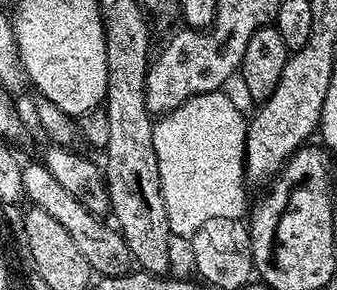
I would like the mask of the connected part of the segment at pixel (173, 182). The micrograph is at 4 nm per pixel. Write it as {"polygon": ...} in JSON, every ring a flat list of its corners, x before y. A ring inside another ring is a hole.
{"polygon":[[223,90,211,91,190,97,182,105,155,120,154,153,158,153,158,173,166,213,170,217,173,236,191,237,200,225,214,217,243,220,250,207,250,198,244,192,244,146,248,136,246,115,236,108,236,103]]}

